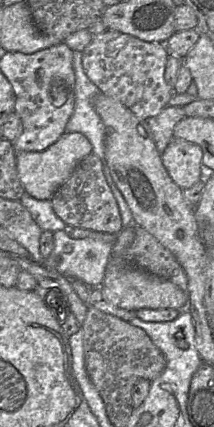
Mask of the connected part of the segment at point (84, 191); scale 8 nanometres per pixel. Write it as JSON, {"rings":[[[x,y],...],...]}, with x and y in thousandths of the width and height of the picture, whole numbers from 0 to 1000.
{"rings":[[[439,358],[364,379],[234,471],[262,504],[313,527],[519,548],[556,548],[579,532],[551,478],[495,424],[477,379]]]}

